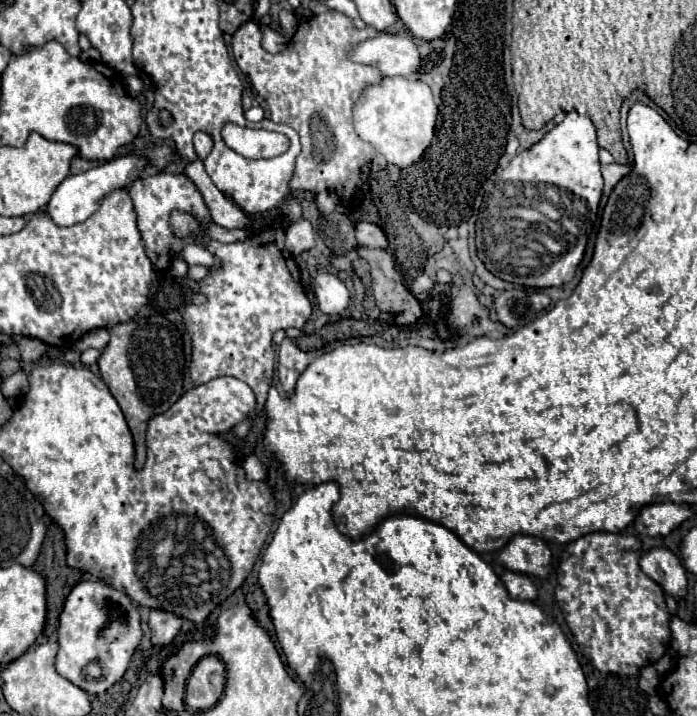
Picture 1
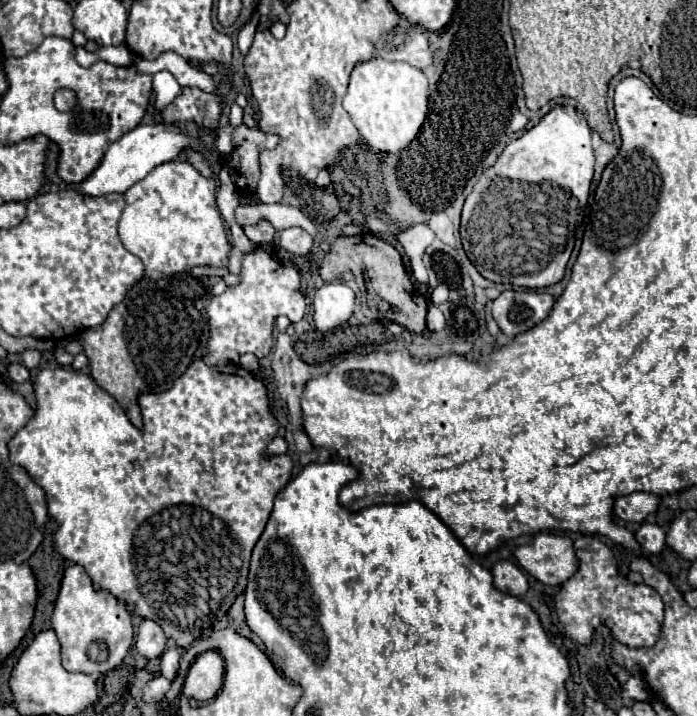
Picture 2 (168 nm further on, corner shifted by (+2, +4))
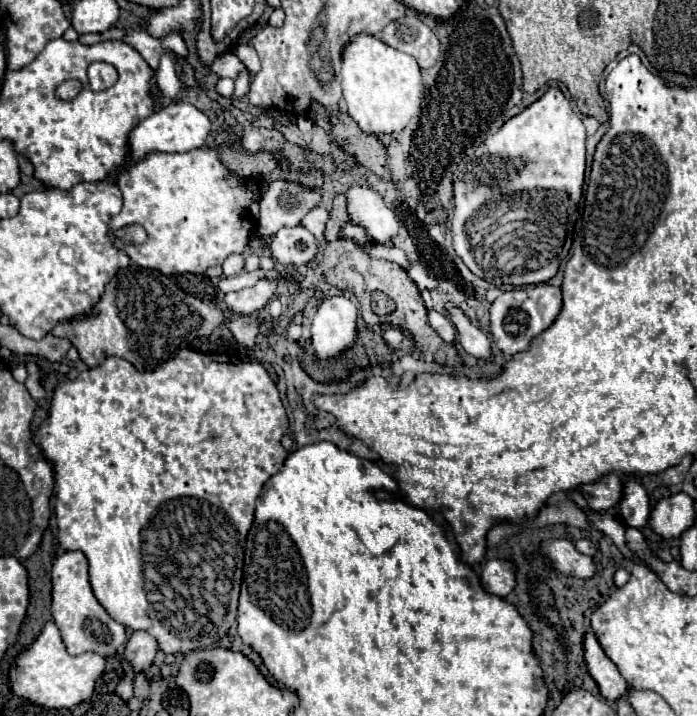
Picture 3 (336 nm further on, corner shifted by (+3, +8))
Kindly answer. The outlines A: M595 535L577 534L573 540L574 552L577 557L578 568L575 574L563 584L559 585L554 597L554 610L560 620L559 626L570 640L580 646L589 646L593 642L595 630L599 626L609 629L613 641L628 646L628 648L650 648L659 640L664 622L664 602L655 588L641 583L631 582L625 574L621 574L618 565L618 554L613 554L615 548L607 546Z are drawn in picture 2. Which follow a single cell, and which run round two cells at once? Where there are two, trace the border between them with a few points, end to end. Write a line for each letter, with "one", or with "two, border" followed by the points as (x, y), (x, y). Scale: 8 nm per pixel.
A: one

